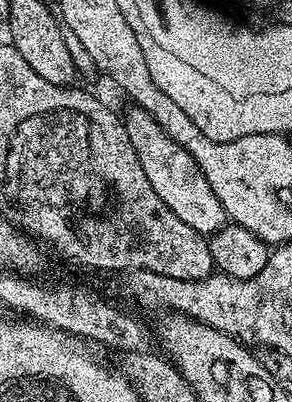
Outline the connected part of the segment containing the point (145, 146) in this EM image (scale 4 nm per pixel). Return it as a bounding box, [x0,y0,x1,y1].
[124,105,227,236]

